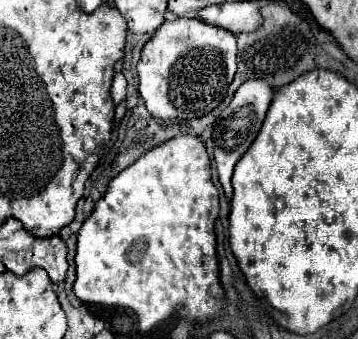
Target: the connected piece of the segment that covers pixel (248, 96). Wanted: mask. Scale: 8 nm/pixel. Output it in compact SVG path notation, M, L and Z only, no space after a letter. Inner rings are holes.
M247 80L245 84L239 86L233 100L229 102L229 106L223 110L221 118L213 126L213 144L215 144L213 158L215 158L215 164L217 164L219 182L221 182L223 192L225 192L227 202L233 196L231 183L233 168L239 162L239 158L247 152L251 142L255 140L255 136L257 136L257 132L259 132L259 128L261 128L261 124L265 120L265 114L267 114L269 106L271 106L271 100L273 100L273 88L265 80Z

